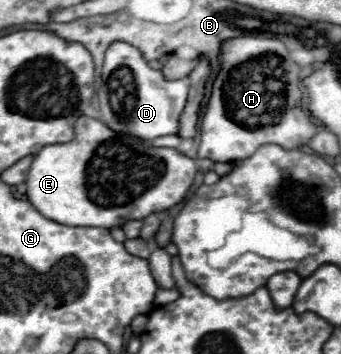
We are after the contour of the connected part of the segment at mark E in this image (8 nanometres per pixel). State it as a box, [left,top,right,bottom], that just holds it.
[26,115,196,229]

